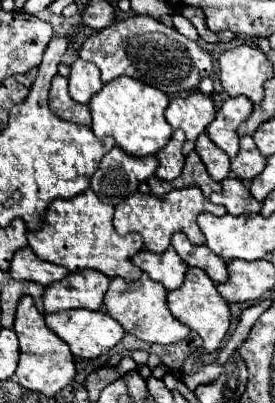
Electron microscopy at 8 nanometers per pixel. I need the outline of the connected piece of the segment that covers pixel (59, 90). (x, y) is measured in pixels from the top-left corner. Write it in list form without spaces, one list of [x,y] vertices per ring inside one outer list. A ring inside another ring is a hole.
[[[56,75],[50,85],[48,105],[64,121],[72,121],[78,125],[90,125],[90,111],[88,105],[80,105],[70,99],[68,95],[68,79],[62,75]]]

